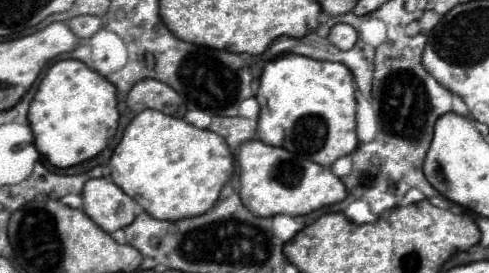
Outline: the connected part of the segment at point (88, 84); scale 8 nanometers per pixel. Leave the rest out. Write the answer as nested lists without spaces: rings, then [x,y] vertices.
[[[81,60],[55,62],[39,84],[29,108],[29,124],[37,150],[57,168],[81,164],[97,156],[119,124],[115,86]]]

